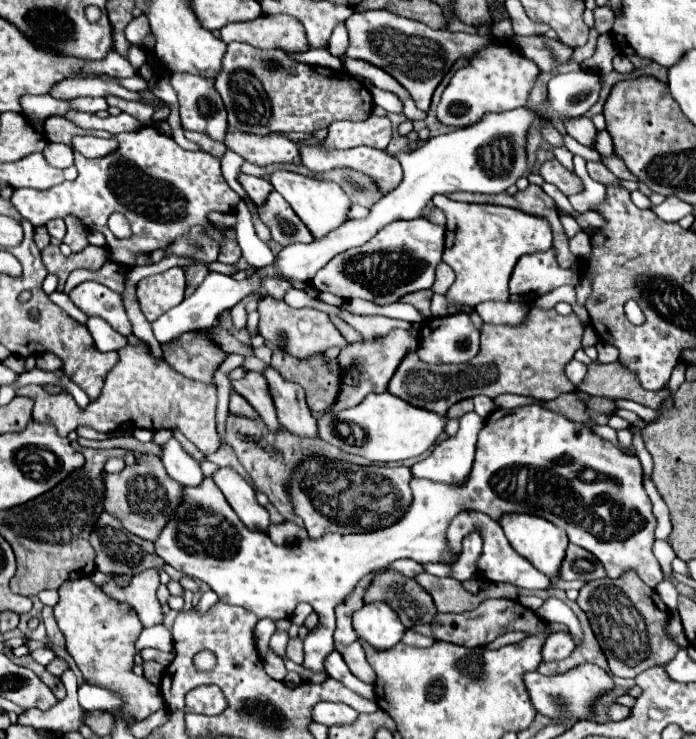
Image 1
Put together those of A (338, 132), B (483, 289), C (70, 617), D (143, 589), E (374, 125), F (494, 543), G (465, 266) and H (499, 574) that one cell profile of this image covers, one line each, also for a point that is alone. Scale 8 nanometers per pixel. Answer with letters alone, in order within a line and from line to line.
A E
B G
C
D
F H

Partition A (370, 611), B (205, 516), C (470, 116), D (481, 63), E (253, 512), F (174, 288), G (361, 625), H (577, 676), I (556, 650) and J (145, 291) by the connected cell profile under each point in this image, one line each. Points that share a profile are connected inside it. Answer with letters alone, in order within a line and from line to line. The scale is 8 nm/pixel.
A G
B
C D
E
F J
H
I

